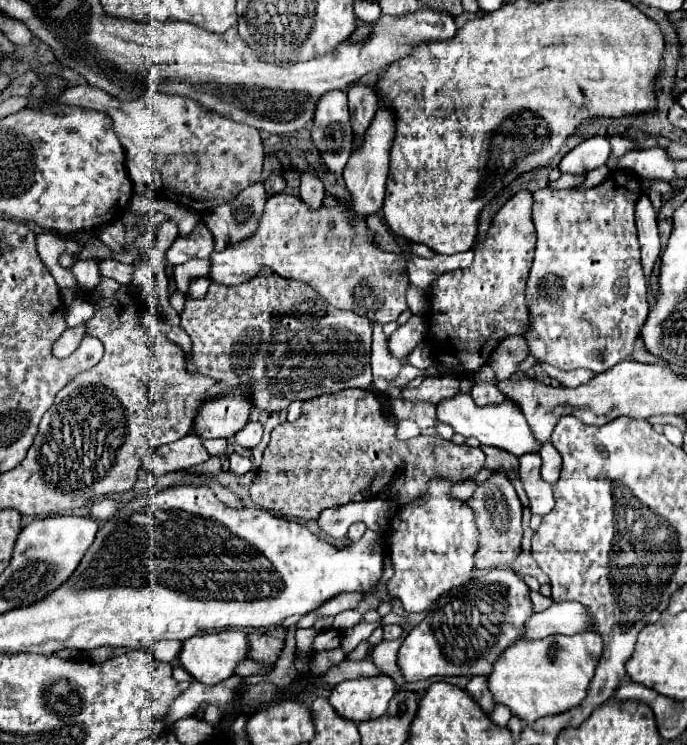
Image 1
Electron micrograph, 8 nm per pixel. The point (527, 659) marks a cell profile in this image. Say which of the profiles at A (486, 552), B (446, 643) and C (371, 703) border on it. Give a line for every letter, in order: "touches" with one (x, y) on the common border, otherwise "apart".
A: apart
B: touches (499, 655)
C: apart

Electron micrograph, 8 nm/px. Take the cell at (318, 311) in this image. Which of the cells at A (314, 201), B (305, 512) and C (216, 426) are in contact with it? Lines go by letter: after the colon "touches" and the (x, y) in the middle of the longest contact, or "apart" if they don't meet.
A: apart
B: touches (338, 391)
C: touches (230, 390)

